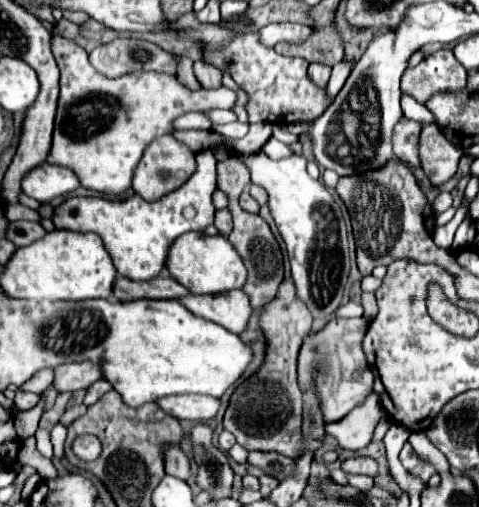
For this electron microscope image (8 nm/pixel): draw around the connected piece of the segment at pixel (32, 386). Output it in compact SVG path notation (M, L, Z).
M41 370L41 372L37 372L29 382L25 382L25 384L21 386L21 390L41 394L47 386L51 386L51 382L53 382L53 370Z

